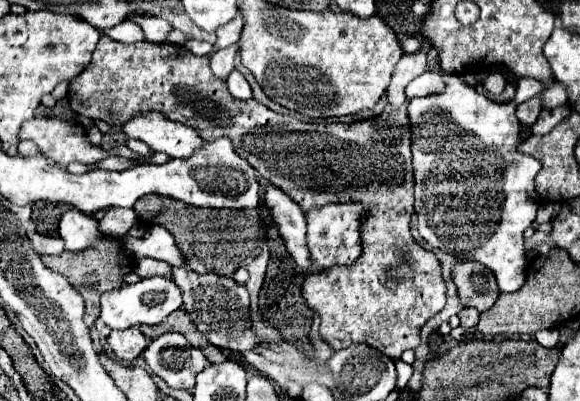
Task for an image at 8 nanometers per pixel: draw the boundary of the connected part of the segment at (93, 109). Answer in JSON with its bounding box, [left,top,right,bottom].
[69,36,445,360]

